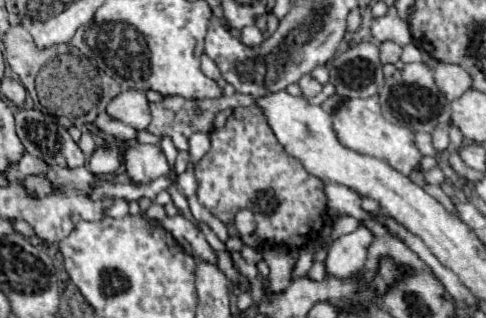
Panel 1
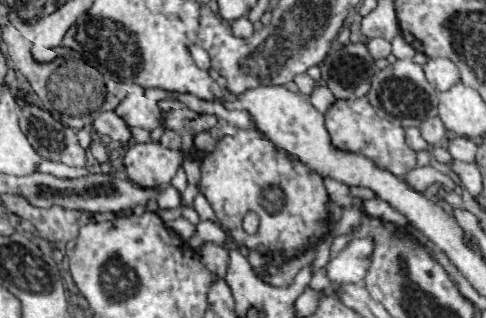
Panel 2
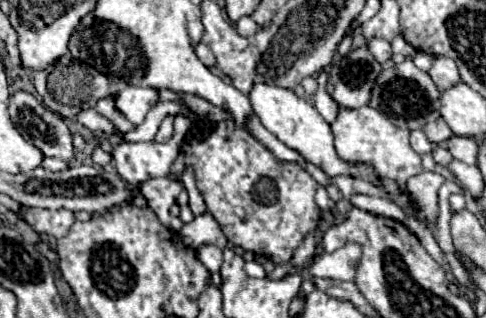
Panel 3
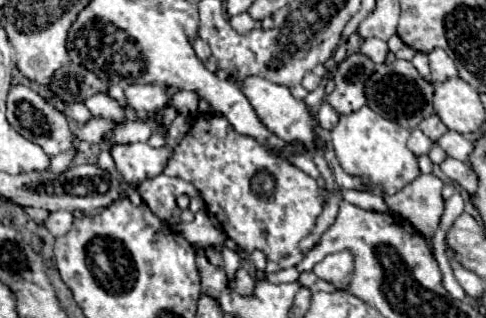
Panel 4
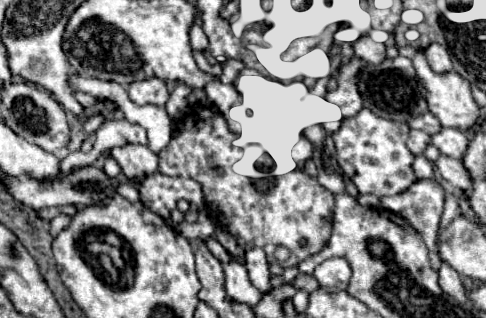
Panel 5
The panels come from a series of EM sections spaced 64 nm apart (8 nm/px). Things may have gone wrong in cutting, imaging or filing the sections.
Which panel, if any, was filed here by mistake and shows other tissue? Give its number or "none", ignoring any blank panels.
none

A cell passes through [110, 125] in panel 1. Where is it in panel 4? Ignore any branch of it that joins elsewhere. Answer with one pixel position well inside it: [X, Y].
[78, 111]

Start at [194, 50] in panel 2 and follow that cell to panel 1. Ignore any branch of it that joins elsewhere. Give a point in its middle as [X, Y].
[211, 70]

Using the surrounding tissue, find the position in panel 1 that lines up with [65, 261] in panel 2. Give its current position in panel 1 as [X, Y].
[58, 258]

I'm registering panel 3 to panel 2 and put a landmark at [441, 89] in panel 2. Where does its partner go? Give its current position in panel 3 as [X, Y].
[448, 92]

